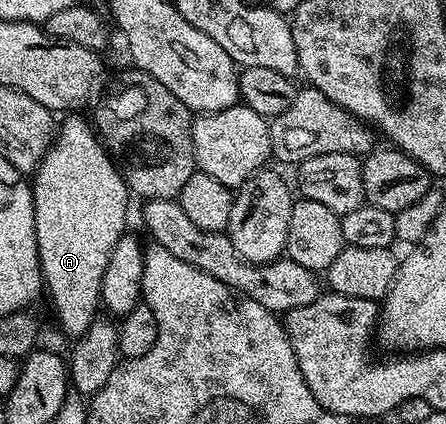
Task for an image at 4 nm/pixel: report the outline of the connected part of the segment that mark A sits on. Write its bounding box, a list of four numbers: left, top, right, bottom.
[31,115,131,339]

